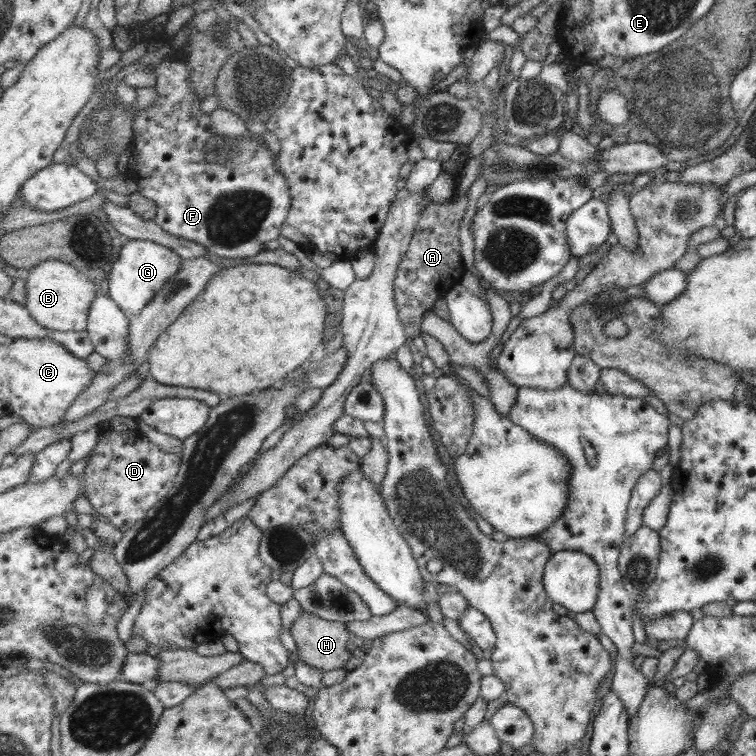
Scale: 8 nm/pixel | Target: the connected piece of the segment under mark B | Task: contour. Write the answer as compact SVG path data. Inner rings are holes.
M46 260L29 270L26 278L28 299L26 307L31 316L49 330L86 330L90 308L99 294L99 286L93 284L81 270L67 262Z

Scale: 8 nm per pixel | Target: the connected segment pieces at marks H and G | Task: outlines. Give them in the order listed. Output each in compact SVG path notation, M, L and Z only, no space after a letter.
M303 611L290 630L301 659L319 670L343 668L351 660L347 648L351 632L346 622L325 620Z
M130 239L121 249L119 260L111 264L108 277L108 295L123 309L123 312L131 318L141 314L147 303L167 287L172 276L182 271L185 258L175 252L173 248L167 248L165 244L151 240Z

